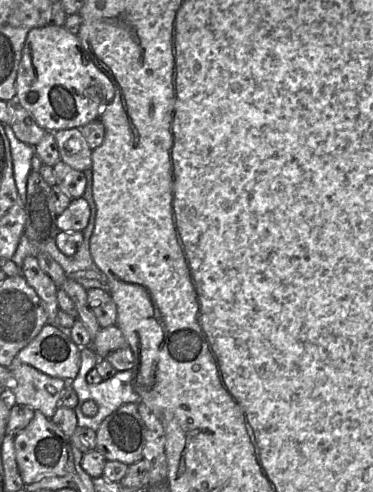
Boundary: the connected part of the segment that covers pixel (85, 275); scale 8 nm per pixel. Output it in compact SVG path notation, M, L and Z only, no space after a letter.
M86 169L83 173L86 177L83 197L90 206L90 218L83 231L84 239L81 246L74 255L67 256L59 250L56 240L52 239L43 245L42 251L48 253L63 268L68 278L78 282L86 290L100 288L110 293L108 278L96 265L90 252L90 239L95 227L97 208L93 197L92 169Z

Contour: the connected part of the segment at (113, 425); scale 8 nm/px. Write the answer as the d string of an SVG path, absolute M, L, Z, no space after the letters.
M127 403L107 416L99 426L96 448L106 460L117 460L127 465L143 459L146 426L137 403Z

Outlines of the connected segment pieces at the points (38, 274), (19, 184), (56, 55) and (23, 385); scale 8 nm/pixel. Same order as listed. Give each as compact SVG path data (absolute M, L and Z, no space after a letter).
M27 256L21 268L22 275L25 277L27 283L36 291L43 301L43 306L48 315L48 323L59 327L66 334L70 335L70 329L60 326L57 322L57 314L60 310L57 299L59 287L55 284L53 279L41 269L36 256Z
M3 124L3 126L10 142L15 184L22 202L26 204L27 178L31 171L31 160L35 153L35 146L19 140L10 124Z
M52 23L32 28L22 49L16 77L20 104L46 131L80 128L99 118L114 97L111 80L93 62L78 35Z
M18 362L11 367L11 371L13 373L11 404L27 405L51 419L60 406L60 399L68 382L49 376L31 365Z

